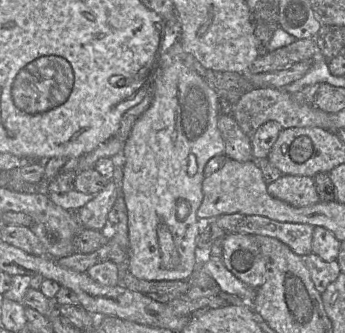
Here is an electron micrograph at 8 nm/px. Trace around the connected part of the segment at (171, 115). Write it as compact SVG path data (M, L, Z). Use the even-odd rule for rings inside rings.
M176 40L170 44L161 54L157 67L152 77L152 93L153 98L148 109L136 120L130 135L125 140L125 145L122 151L124 157L124 176L123 176L123 194L127 209L128 218L128 239L129 239L129 259L128 266L130 273L138 279L147 281L178 281L188 280L196 271L198 264L203 256L197 247L197 238L202 228L202 221L197 217L197 211L203 200L202 184L205 179L204 168L207 162L214 156L222 155L225 152L225 143L218 129L217 122L222 111L222 102L218 93L212 89L203 78L203 67L189 53L185 52L180 40ZM166 228L176 246L180 255L180 265L177 269L165 269L161 263L161 254L159 247L159 229Z

